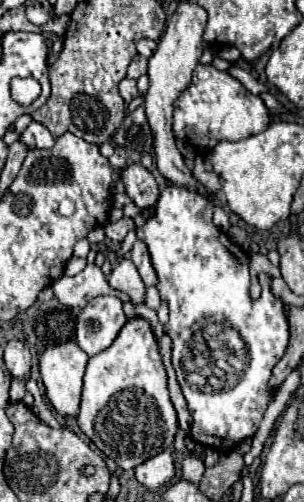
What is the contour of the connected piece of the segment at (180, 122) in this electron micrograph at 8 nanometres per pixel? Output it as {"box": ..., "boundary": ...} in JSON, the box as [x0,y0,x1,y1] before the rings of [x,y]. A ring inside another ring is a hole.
{"box":[174,64,270,154],"boundary":[[[198,64],[190,86],[174,102],[174,136],[194,146],[200,154],[208,154],[218,142],[238,142],[258,132],[264,132],[270,124],[270,112],[262,98],[250,94],[228,72],[216,70],[212,64]]]}

